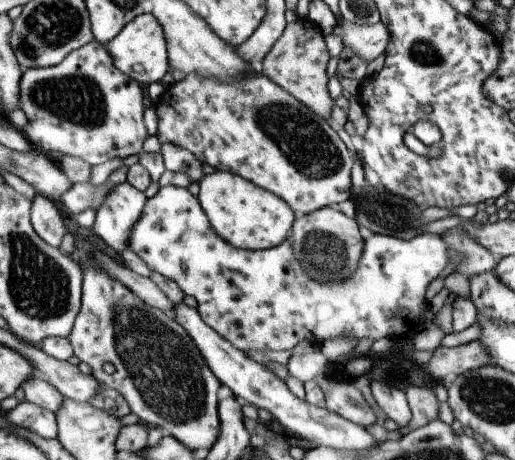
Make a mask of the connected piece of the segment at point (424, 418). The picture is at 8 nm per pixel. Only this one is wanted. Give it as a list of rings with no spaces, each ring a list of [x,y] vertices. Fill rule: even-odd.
[[[409,386],[405,393],[414,414],[412,425],[402,429],[401,434],[407,434],[410,430],[426,427],[433,421],[440,419],[440,400],[436,398],[433,390],[430,388],[417,388]]]

